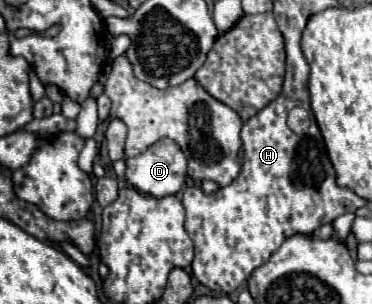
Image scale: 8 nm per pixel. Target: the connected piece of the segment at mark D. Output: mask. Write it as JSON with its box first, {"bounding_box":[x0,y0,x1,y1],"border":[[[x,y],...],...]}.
{"bounding_box":[126,142,186,198],"border":[[[156,142],[146,154],[126,158],[126,180],[154,198],[172,196],[186,182],[186,158],[174,142]]]}

